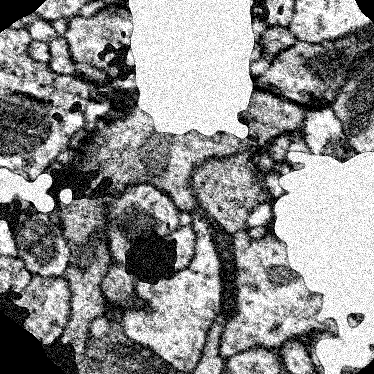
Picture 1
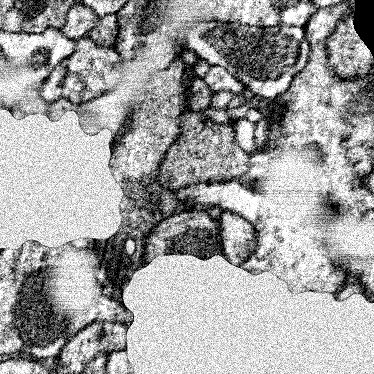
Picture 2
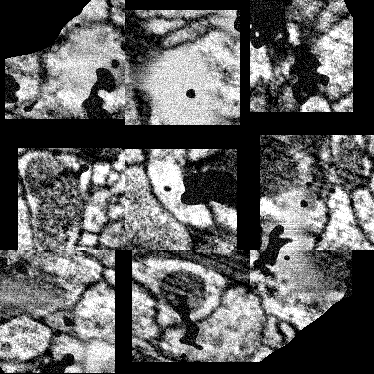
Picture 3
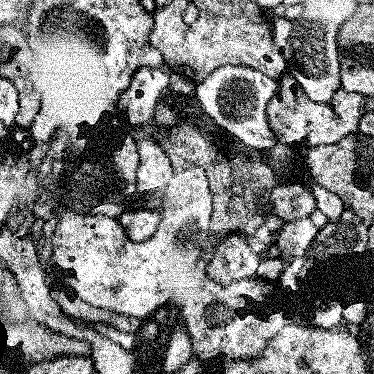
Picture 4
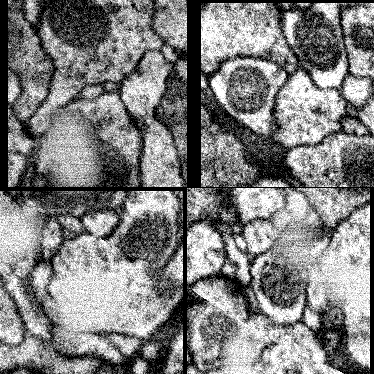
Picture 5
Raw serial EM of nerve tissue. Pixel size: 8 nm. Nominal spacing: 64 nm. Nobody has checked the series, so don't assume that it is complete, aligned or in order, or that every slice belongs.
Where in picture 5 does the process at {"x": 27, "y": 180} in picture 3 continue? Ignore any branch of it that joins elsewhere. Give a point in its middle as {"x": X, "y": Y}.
{"x": 279, "y": 278}

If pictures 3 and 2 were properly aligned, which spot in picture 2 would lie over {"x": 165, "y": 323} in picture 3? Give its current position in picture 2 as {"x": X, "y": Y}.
{"x": 60, "y": 105}

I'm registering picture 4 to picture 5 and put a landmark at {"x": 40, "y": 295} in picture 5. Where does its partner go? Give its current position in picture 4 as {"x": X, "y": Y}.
{"x": 42, "y": 278}

